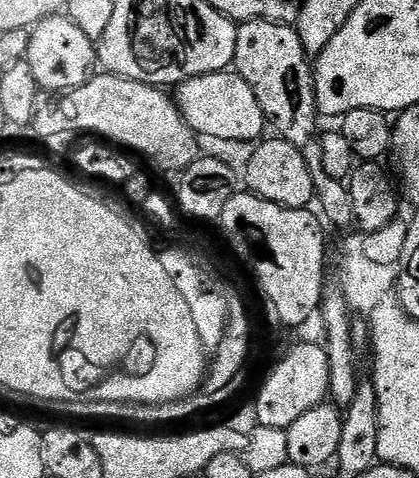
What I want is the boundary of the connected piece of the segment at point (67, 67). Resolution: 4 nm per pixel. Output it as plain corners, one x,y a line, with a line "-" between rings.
45,17
39,25
30,29
25,61
28,67
32,67
32,75
36,75
39,90
61,95
90,80
96,69
96,43
88,39
88,35
84,35
84,31
80,31
80,27
76,27
69,17

